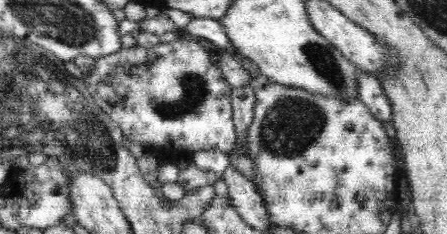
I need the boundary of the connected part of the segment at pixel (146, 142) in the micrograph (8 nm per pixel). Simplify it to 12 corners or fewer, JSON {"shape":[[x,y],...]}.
{"shape":[[190,36],[83,84],[151,159],[235,146],[232,86]]}

